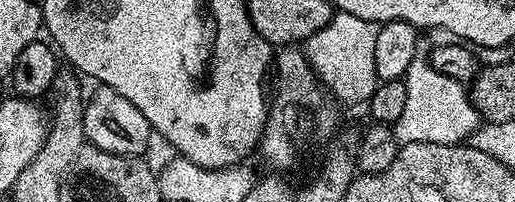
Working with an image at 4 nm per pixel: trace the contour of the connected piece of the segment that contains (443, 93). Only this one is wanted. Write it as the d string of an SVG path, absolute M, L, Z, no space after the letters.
M416 57L405 76L407 96L405 113L393 124L400 144L405 143L457 143L470 140L481 126L481 116L471 104L468 88L453 77L435 72L433 65L423 57Z

